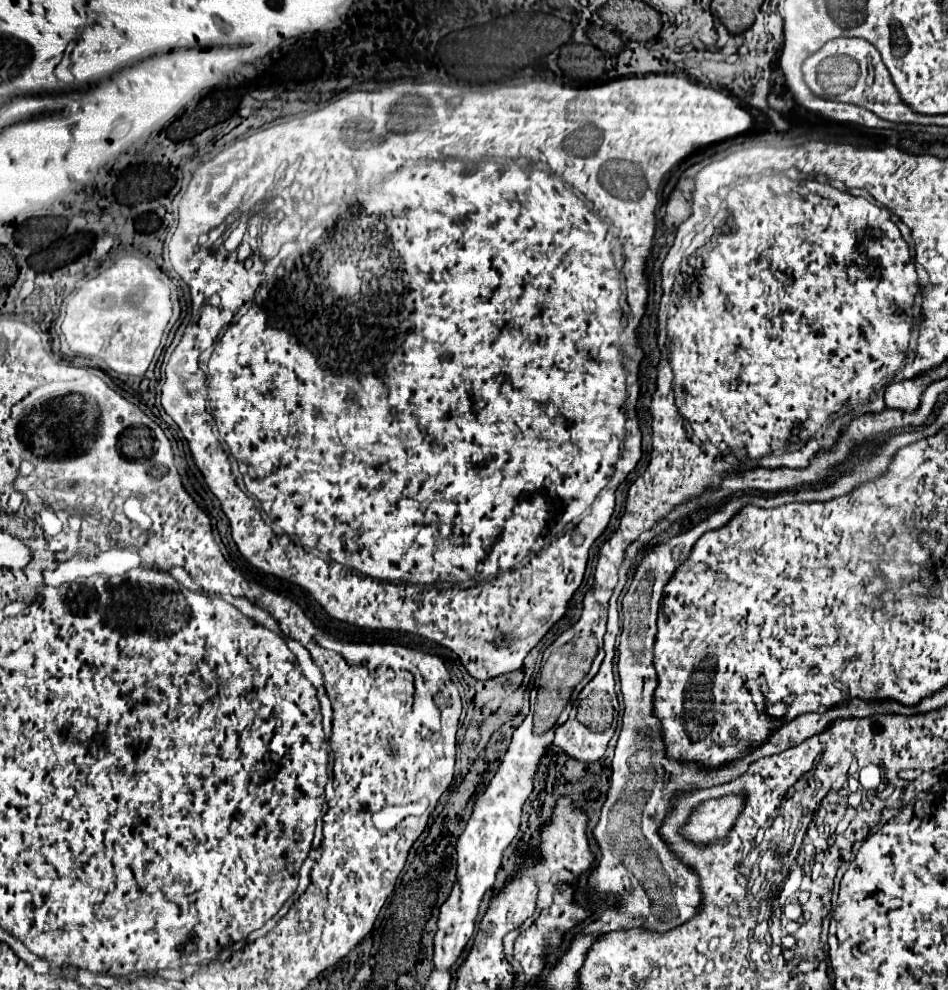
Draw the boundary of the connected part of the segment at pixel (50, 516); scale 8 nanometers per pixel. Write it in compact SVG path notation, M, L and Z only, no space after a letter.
M47 507L45 511L40 511L40 519L44 533L48 536L55 536L61 532L61 520L52 508Z

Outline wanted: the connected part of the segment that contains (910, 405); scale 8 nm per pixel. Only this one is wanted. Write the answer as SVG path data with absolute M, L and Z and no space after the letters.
M928 373L920 375L916 379L910 379L910 381L892 383L886 387L886 393L884 393L886 405L890 409L900 409L900 411L912 413L920 407L920 399L922 399L922 393L926 391L926 387L928 387Z

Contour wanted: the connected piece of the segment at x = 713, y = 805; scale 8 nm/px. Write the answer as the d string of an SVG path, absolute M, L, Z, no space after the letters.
M728 793L718 799L706 799L692 809L688 821L680 827L680 835L698 847L724 839L740 817L744 803L746 797L740 793Z

